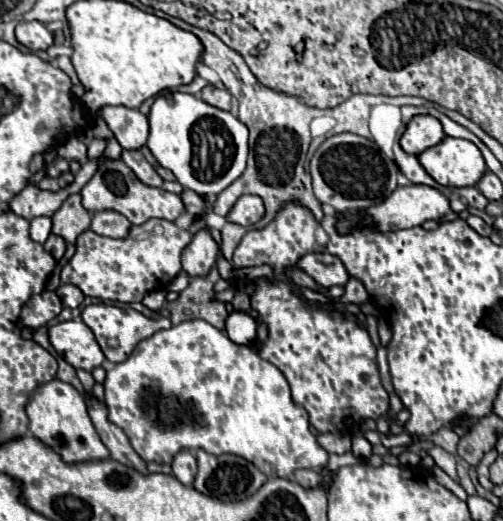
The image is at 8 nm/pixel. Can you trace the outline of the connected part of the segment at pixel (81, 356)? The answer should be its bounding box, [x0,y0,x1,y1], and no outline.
[48,320,104,372]

